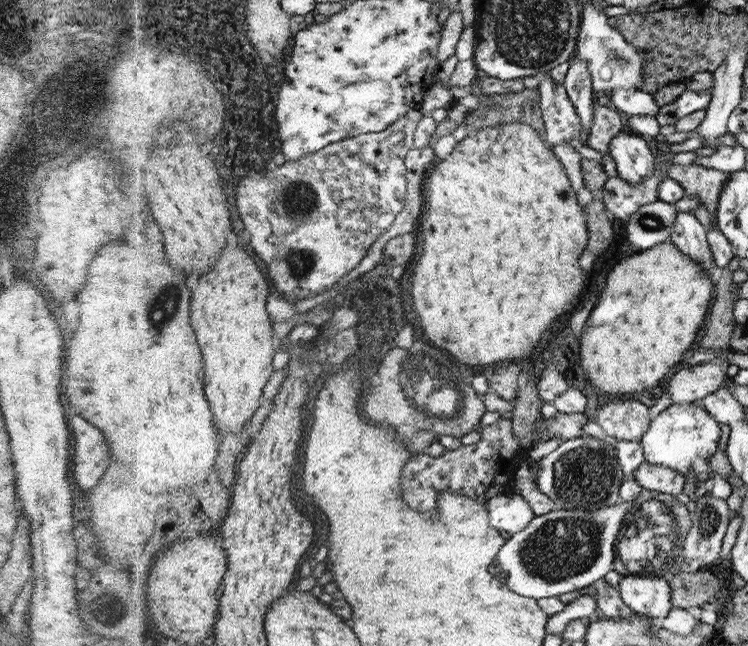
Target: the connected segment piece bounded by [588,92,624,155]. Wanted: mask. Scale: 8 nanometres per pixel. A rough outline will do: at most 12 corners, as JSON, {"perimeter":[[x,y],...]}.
{"perimeter":[[592,92],[594,124],[588,146],[606,155],[624,120]]}

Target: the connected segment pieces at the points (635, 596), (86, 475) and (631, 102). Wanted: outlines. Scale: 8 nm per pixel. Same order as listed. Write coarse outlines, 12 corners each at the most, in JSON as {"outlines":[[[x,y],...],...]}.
{"outlines":[[[668,566],[618,583],[633,612],[661,621],[673,608]],[[79,414],[74,477],[86,494],[102,479],[111,452],[104,433]],[[616,88],[610,106],[628,116],[658,116],[652,93]]]}

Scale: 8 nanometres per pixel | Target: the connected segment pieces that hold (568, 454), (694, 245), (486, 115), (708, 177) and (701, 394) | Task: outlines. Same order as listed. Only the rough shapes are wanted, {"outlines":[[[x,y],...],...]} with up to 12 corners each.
{"outlines":[[[561,442],[540,460],[537,487],[556,510],[621,502],[614,445]],[[678,213],[670,241],[718,281],[721,269],[694,213]],[[476,68],[480,99],[463,121],[470,131],[510,122],[545,131],[538,87],[484,95]],[[674,164],[668,177],[712,214],[730,173],[695,164]],[[730,360],[682,368],[672,405],[700,402],[725,380]]]}

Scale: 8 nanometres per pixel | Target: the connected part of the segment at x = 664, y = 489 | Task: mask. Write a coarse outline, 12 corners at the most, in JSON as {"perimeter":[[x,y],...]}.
{"perimeter":[[646,460],[632,478],[644,489],[684,492],[685,475]]}

